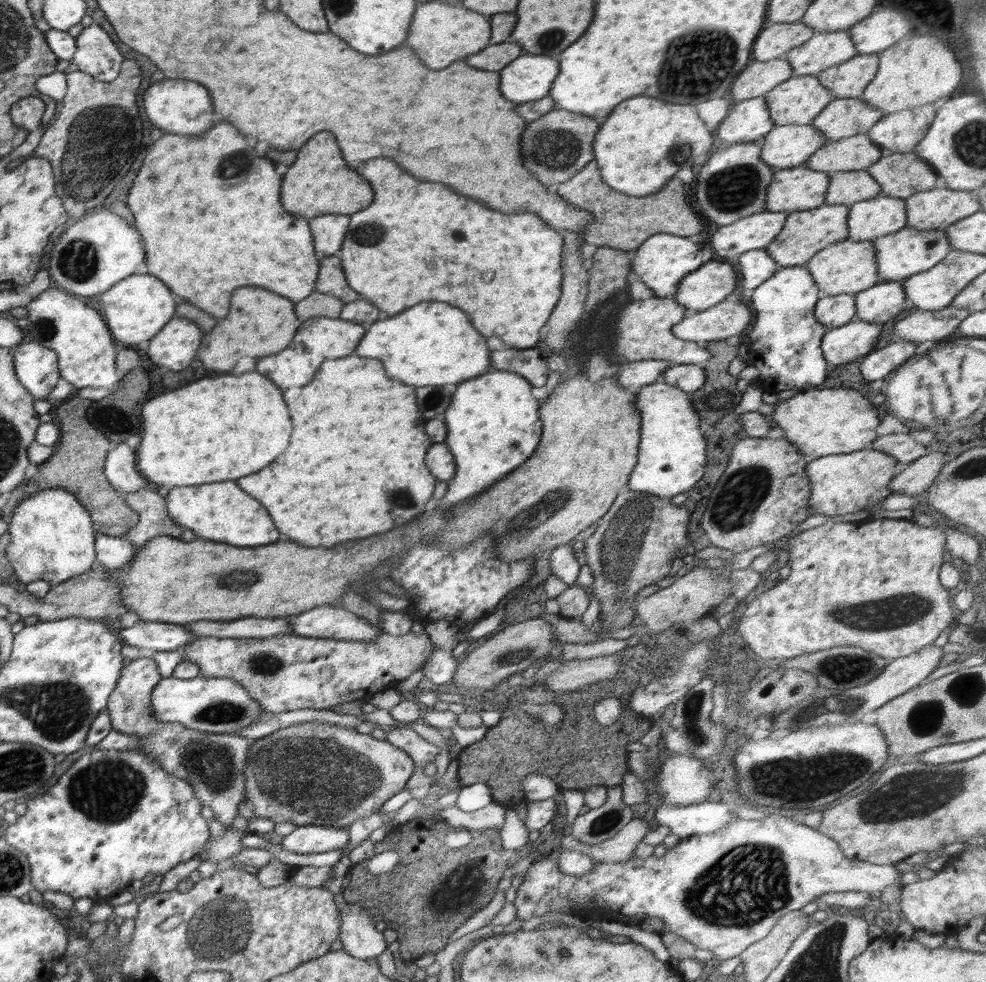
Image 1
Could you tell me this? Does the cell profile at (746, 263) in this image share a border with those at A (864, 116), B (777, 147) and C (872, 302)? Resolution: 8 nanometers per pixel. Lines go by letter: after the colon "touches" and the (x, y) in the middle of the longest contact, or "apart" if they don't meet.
A: apart
B: apart
C: apart

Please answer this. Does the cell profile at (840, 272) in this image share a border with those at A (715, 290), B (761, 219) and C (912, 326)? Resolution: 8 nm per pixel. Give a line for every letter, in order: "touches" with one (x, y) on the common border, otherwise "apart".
A: apart
B: apart
C: apart

